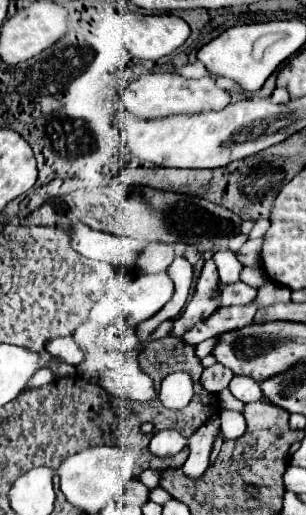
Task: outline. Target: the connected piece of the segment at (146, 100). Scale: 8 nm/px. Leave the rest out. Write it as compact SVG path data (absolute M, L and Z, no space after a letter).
M154 73L144 75L138 81L130 83L124 93L124 107L140 119L160 119L160 117L172 117L172 115L194 115L194 113L206 113L206 111L218 111L224 109L230 103L230 95L216 87L216 81L206 75L202 79L184 79L172 73Z

